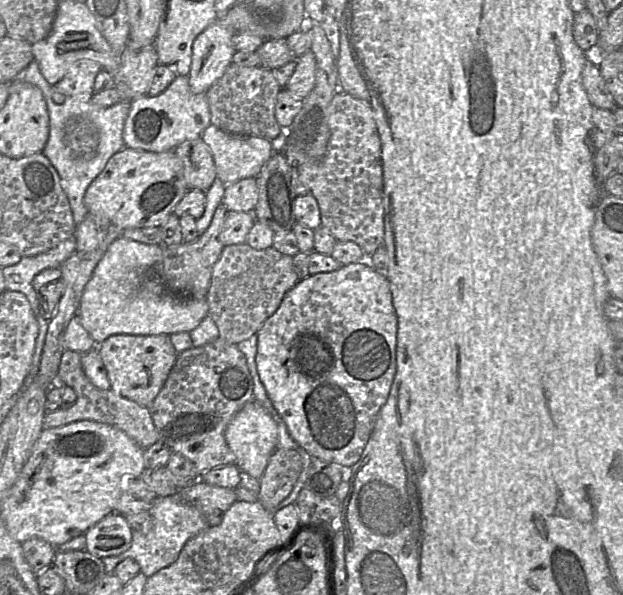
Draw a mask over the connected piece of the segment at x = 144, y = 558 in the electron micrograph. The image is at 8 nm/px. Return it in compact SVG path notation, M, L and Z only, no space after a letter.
M178 492L157 498L148 513L152 517L152 529L147 534L133 530L130 547L125 552L102 558L106 574L113 573L117 564L124 559L132 558L139 564L140 572L149 577L173 564L187 541L209 526L203 514L196 507L183 501L178 496Z

